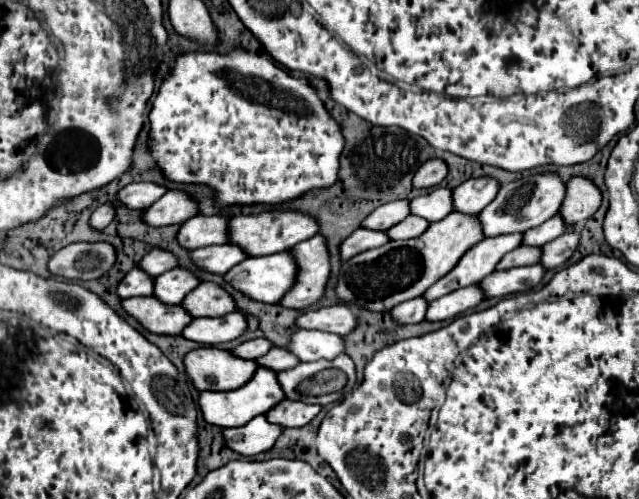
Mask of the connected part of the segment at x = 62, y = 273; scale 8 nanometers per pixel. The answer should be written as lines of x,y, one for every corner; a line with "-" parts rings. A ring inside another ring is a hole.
71,243
49,259
47,269
51,275
67,281
87,281
103,277
115,259
109,243

